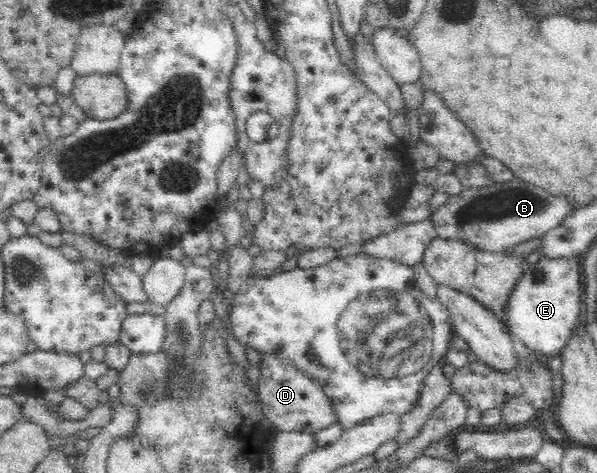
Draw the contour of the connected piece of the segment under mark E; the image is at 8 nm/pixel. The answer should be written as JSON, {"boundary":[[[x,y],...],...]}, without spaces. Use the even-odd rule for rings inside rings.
{"boundary":[[[540,258],[522,270],[509,294],[505,330],[525,351],[543,358],[558,355],[579,322],[581,282],[576,258]]]}

